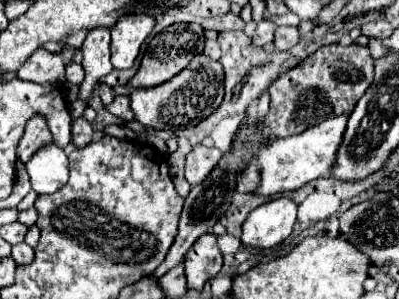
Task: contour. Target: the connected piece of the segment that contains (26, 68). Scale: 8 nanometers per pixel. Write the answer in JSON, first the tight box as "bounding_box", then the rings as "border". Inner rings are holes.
{"bounding_box":[16,48,74,84],"border":[[[40,48],[24,62],[24,66],[16,72],[16,76],[20,80],[28,80],[36,84],[62,84],[66,80],[64,68],[66,68],[66,62],[72,60],[72,54],[74,50],[68,50],[68,48],[64,48],[62,54],[52,54]]]}

